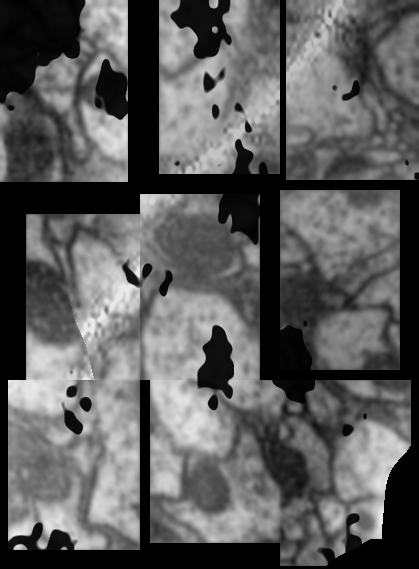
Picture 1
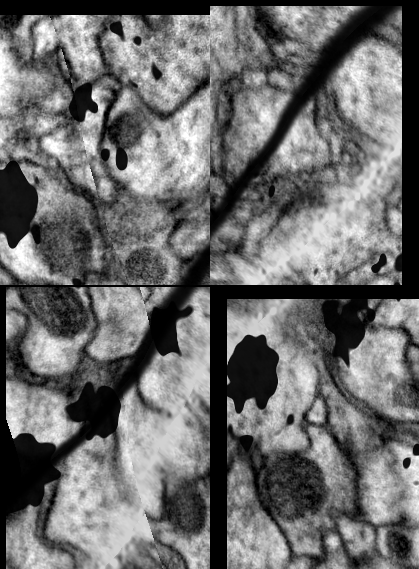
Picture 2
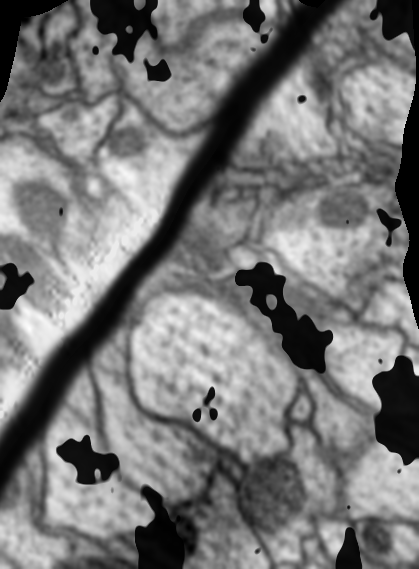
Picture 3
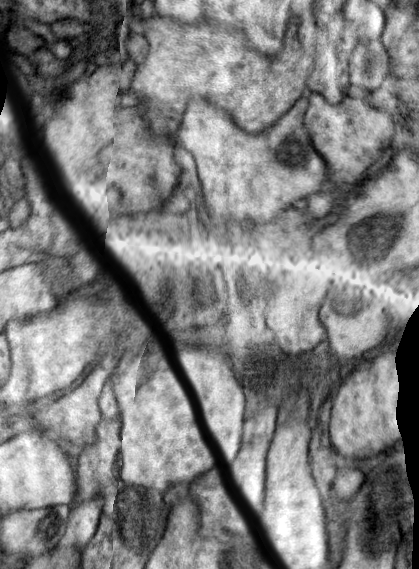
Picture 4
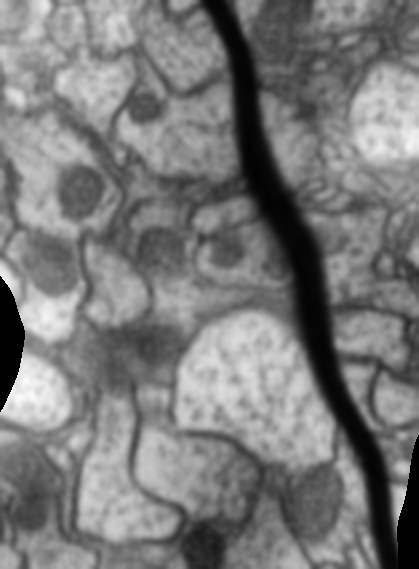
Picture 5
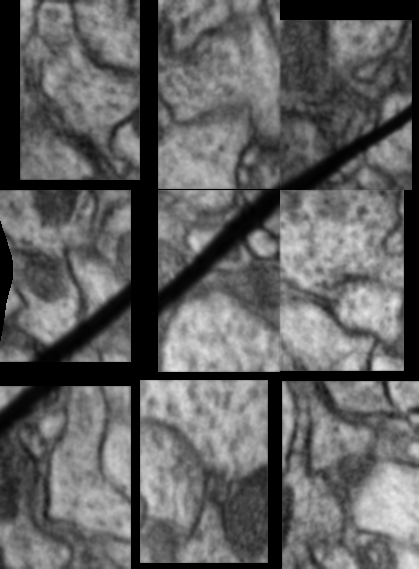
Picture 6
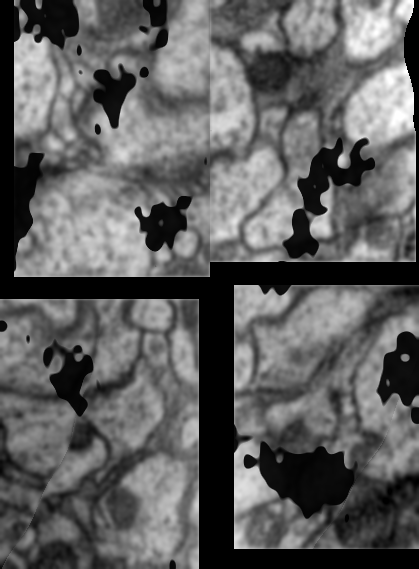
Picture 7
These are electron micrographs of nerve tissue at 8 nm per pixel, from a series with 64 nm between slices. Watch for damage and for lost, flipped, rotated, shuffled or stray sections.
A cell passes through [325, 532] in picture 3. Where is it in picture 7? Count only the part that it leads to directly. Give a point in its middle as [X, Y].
[306, 525]

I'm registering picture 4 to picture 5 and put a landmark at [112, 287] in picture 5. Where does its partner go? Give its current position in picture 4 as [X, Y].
[297, 316]

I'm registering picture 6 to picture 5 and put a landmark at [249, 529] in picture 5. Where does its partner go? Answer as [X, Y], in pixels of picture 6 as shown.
[197, 532]

